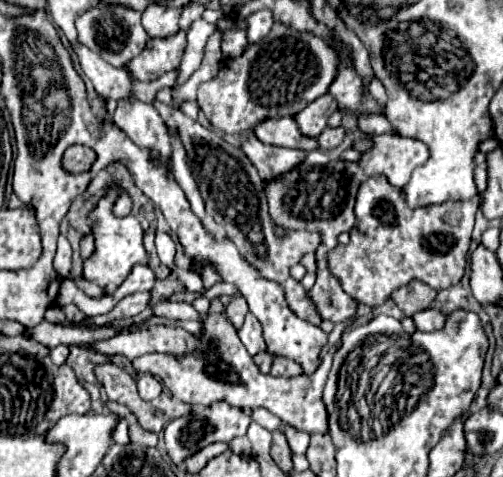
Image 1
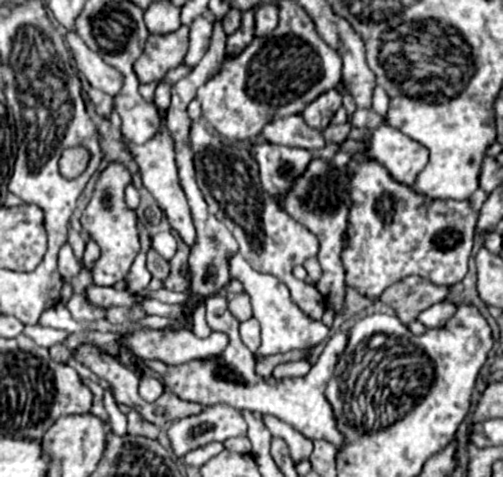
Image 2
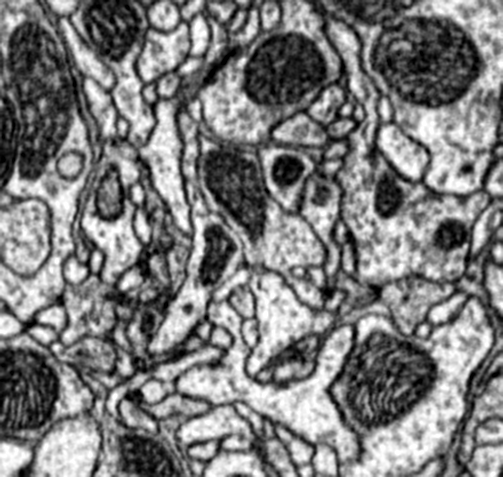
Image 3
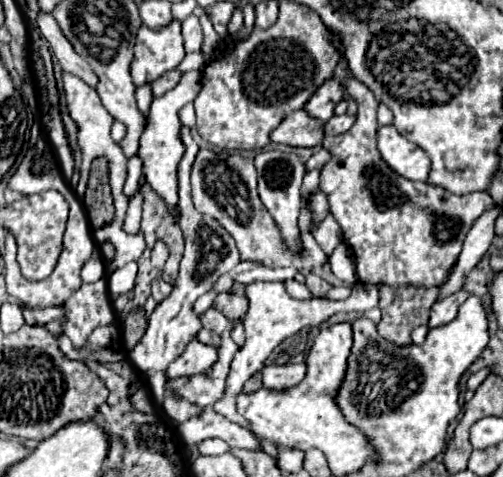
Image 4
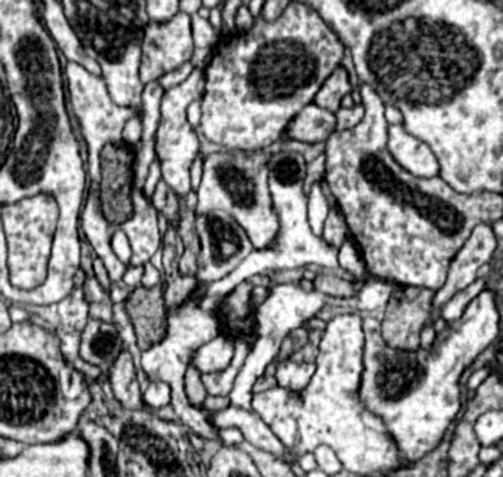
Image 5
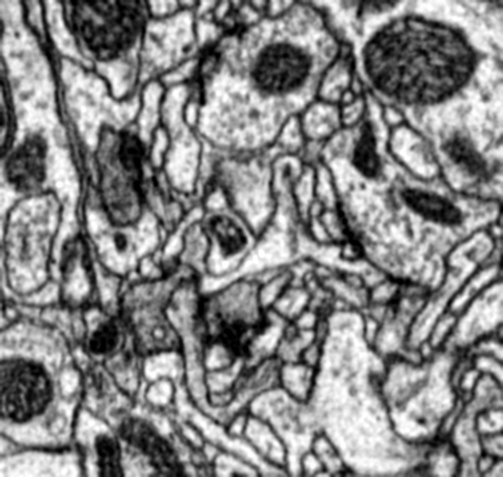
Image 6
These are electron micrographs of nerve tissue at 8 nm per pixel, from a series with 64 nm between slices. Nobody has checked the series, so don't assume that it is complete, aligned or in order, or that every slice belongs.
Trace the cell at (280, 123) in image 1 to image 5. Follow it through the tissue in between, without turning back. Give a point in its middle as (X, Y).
(312, 125)

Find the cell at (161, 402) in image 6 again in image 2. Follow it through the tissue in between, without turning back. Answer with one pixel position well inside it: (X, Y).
(150, 388)

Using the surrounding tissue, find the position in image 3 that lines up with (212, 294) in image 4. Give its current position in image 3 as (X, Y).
(223, 290)

